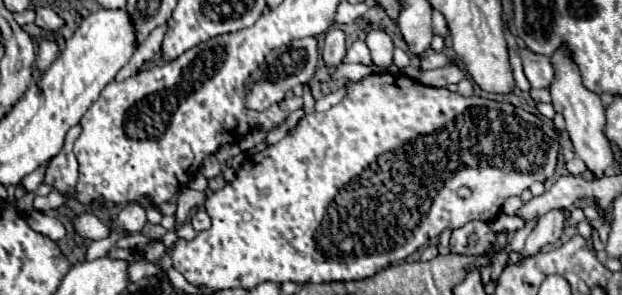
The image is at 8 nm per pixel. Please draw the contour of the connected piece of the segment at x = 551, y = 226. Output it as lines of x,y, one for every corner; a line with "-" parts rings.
551,210
549,214
541,216
537,220
535,230
529,234
525,248
521,250
523,258
529,258
533,254
537,254
545,244
553,244
559,240
561,232
565,228
565,214
561,210

